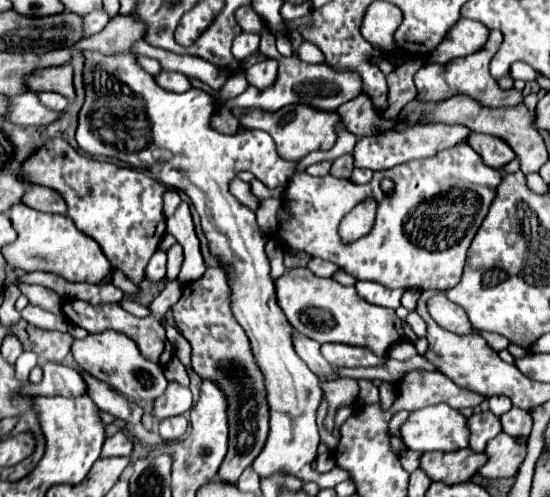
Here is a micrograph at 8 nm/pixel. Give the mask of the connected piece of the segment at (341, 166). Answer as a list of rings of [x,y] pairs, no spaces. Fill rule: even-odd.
[[[341,155],[331,165],[331,175],[339,177],[339,179],[349,179],[351,171],[353,171],[353,157],[351,155]]]

